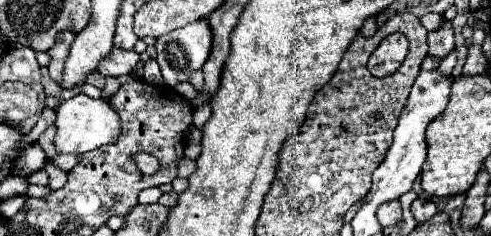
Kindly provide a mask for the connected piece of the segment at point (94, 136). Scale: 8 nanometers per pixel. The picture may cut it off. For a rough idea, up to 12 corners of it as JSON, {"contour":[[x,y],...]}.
{"contour":[[83,93],[55,109],[57,153],[79,155],[119,137],[119,117]]}

